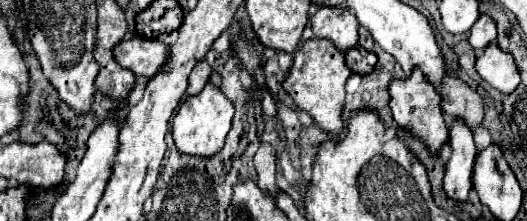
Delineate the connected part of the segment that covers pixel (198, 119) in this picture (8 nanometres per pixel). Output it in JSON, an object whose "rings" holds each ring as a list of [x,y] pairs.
{"rings":[[[206,60],[198,62],[194,66],[194,70],[188,78],[188,90],[186,90],[188,98],[184,100],[184,104],[180,106],[180,110],[176,112],[176,116],[172,120],[172,138],[174,138],[176,150],[180,154],[212,158],[216,152],[222,150],[226,134],[230,130],[230,122],[232,122],[232,116],[234,116],[234,106],[232,106],[232,102],[228,102],[228,98],[224,98],[220,88],[216,88],[208,82],[210,72],[212,72],[212,68],[208,66]]]}

